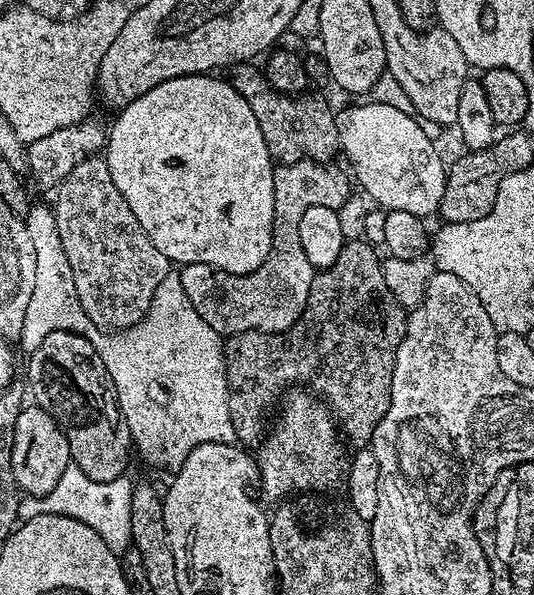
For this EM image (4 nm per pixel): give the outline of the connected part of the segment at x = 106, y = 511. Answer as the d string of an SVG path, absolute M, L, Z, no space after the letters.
M71 464L48 495L42 497L26 495L19 500L18 518L23 521L40 514L58 514L78 519L92 527L111 550L123 552L131 544L131 491L134 485L127 479L128 477L123 475L116 480L92 480Z

